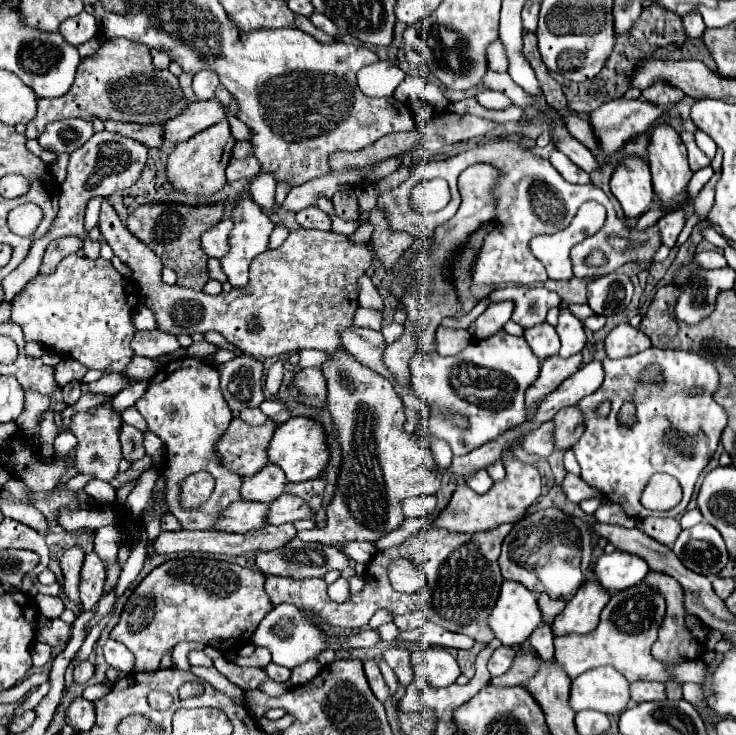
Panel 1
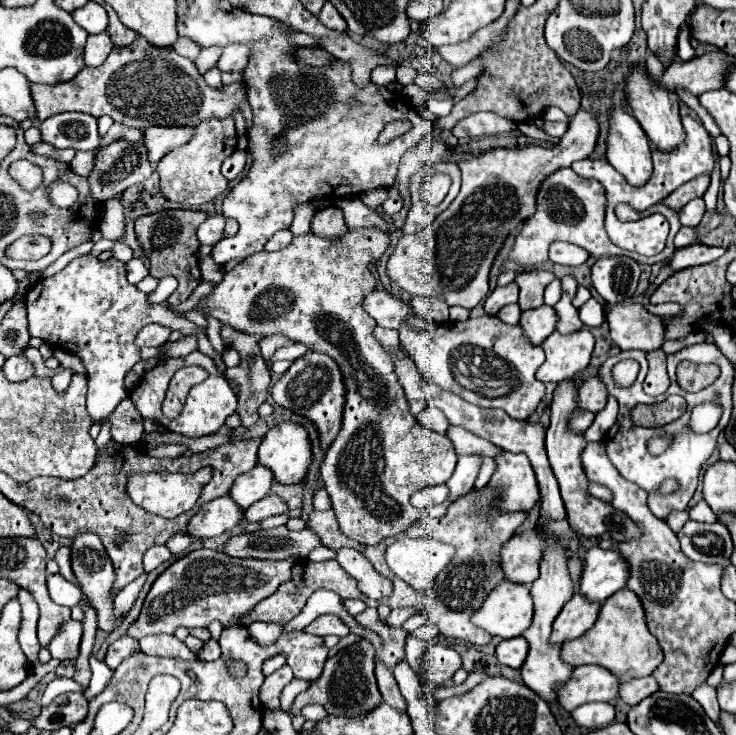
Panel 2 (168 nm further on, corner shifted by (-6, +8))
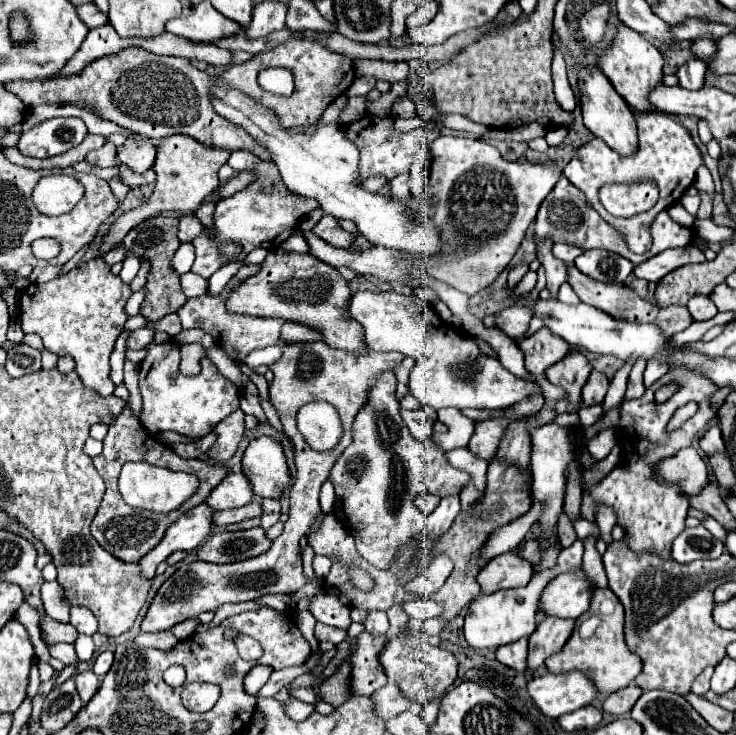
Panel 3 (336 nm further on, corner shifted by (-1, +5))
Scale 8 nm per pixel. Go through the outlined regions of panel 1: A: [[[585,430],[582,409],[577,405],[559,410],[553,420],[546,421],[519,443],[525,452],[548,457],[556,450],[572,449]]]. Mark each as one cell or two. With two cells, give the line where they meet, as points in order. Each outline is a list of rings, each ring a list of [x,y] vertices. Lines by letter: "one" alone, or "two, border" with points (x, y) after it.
A: two, border (553, 420), (553, 435), (557, 449)

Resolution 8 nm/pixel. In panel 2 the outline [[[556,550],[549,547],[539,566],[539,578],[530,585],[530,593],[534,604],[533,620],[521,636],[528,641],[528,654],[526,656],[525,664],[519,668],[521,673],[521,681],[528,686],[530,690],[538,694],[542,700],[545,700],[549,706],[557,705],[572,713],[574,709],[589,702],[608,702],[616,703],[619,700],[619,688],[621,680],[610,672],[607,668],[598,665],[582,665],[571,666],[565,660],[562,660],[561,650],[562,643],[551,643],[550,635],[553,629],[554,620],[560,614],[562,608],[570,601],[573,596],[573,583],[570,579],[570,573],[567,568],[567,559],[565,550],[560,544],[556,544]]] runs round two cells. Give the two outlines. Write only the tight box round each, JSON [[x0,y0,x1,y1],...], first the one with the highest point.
[[519,544,575,706],[558,665,621,713]]

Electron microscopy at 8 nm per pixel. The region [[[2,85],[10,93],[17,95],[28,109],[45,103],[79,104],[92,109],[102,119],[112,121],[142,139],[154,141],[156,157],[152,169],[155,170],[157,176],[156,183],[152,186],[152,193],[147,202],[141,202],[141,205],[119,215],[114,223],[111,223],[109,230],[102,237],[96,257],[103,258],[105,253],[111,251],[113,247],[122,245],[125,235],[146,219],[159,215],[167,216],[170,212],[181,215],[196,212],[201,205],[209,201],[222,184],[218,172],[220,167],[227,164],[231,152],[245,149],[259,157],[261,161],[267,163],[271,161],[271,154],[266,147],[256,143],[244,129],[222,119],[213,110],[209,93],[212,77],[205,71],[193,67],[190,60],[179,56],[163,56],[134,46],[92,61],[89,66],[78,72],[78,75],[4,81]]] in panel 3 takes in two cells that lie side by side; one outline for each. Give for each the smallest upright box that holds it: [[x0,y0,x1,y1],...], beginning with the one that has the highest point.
[[2,46,271,161],[96,135,231,257]]

